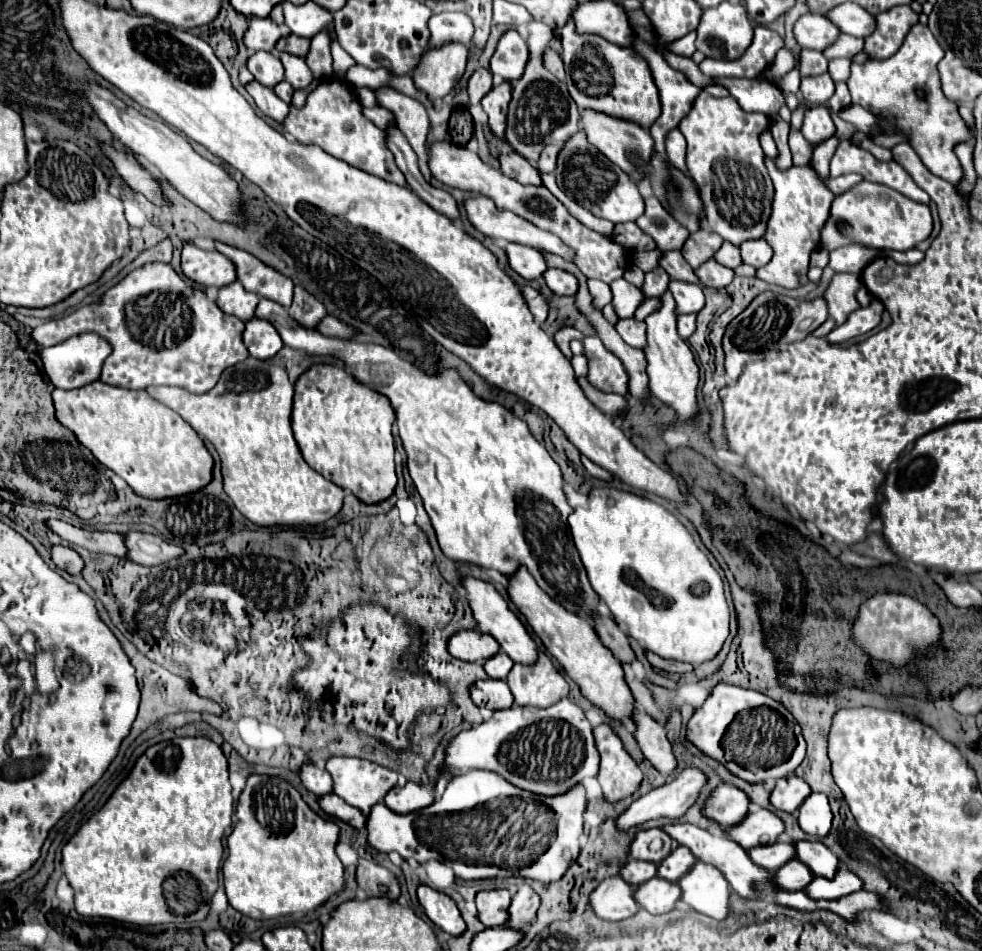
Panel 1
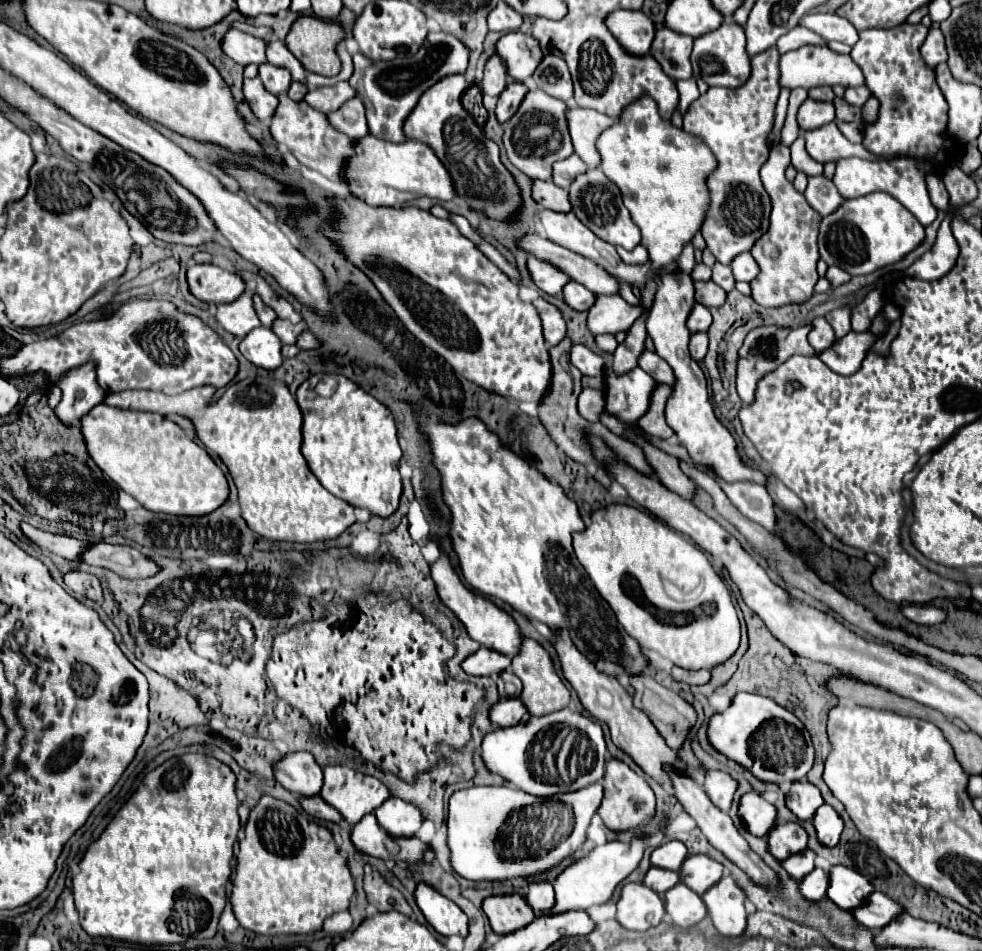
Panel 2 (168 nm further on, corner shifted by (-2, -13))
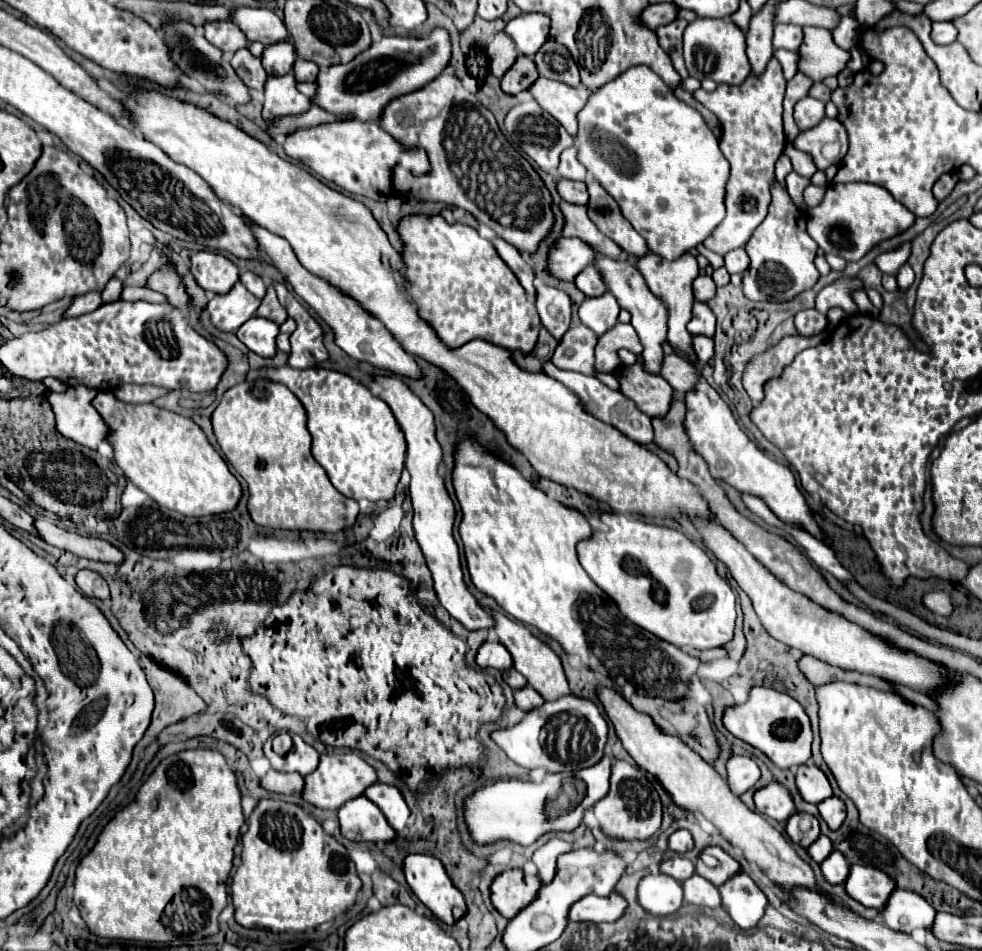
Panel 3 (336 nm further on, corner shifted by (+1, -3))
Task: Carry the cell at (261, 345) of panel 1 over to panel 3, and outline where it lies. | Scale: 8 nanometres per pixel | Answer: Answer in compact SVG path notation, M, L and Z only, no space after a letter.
M254 316L252 320L244 322L244 326L236 332L238 340L254 354L272 358L276 354L276 336L278 336L278 324L268 322L266 318Z

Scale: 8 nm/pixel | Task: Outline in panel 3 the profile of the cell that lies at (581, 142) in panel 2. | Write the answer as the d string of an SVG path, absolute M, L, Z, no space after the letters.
M538 78L532 86L530 86L530 94L536 98L536 102L550 112L568 132L570 136L574 136L576 140L576 132L578 132L578 120L576 114L580 112L580 108L584 108L584 104L588 102L588 92L586 88L578 86L566 86L562 82L554 82L554 80L546 80L546 78Z

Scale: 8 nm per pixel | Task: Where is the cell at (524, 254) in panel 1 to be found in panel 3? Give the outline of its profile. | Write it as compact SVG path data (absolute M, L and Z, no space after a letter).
M560 238L548 250L546 270L558 278L572 282L578 272L582 272L594 260L594 250L576 238Z

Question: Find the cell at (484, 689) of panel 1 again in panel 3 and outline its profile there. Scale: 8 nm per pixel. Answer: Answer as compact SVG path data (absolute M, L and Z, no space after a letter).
M524 686L524 688L514 692L514 706L524 710L524 712L534 710L542 704L544 704L544 698L538 692L534 692L534 688L530 688L530 686Z

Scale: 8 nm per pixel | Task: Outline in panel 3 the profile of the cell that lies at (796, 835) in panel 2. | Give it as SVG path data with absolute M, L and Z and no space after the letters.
M794 812L794 814L788 818L784 830L786 830L786 836L788 836L794 844L798 844L798 846L802 846L802 848L808 848L808 846L818 838L818 834L820 834L820 824L818 824L818 820L816 820L814 816L810 816L810 814L806 814L806 812Z

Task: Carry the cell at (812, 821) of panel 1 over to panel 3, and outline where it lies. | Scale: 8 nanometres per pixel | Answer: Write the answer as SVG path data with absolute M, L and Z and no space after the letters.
M830 796L828 800L820 802L820 804L818 804L818 810L820 810L820 816L822 816L822 820L828 824L830 830L840 828L840 824L842 824L844 818L846 818L846 806L844 806L844 802L842 802L840 798L836 798L836 796Z

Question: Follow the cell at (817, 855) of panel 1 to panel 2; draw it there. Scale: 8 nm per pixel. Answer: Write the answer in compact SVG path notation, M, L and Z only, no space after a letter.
M847 866L831 868L831 886L829 898L843 910L855 910L865 904L869 894L875 892L875 886L857 870Z

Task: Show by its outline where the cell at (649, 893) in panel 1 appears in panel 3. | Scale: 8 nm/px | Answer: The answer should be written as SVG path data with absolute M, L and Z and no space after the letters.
M698 874L690 876L688 880L684 880L682 890L684 890L684 904L710 906L710 908L720 906L718 888L712 882L708 882L702 876L698 876Z

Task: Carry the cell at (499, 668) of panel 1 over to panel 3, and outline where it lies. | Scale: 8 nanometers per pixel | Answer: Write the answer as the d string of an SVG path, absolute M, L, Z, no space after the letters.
M514 668L504 670L504 672L502 672L502 678L504 678L504 682L506 682L510 688L514 688L514 690L526 686L526 678L524 678L520 672L516 672Z

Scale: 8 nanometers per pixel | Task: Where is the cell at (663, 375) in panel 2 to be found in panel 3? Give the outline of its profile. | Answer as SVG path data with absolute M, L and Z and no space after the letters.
M668 354L662 360L660 376L674 388L676 394L686 394L696 384L696 370L678 354Z

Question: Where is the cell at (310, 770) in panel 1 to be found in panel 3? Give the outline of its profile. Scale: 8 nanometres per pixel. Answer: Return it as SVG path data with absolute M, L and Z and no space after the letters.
M292 734L292 750L286 756L278 756L272 750L272 738L264 744L264 756L270 760L272 768L278 772L298 772L302 776L314 772L318 768L318 752L306 744L298 734Z

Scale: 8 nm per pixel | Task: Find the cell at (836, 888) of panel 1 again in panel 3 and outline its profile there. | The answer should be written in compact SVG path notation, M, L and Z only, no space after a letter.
M896 888L896 892L892 892L888 898L888 908L884 908L880 914L888 928L910 934L914 928L928 930L936 910L916 892Z

